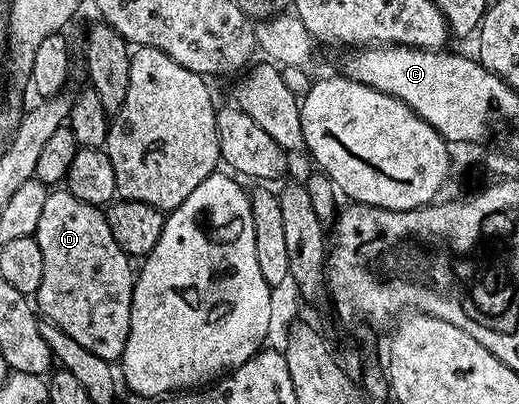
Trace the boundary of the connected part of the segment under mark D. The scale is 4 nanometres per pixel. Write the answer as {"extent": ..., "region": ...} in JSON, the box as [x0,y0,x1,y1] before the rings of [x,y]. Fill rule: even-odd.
{"extent":[35,189,135,363],"region":[[[50,189],[47,200],[43,200],[43,216],[39,216],[35,237],[43,251],[43,284],[35,295],[40,313],[67,332],[71,340],[83,344],[87,352],[116,363],[129,335],[135,270],[129,267],[129,255],[115,244],[104,213],[75,200],[67,189]]]}

